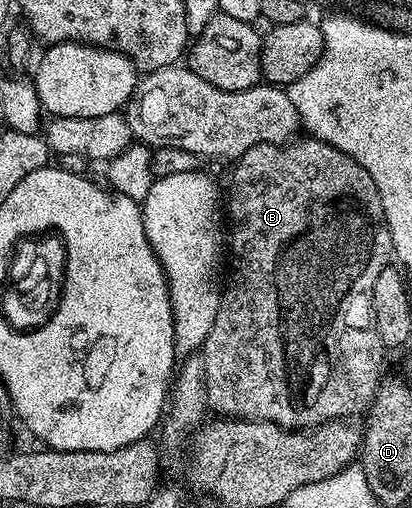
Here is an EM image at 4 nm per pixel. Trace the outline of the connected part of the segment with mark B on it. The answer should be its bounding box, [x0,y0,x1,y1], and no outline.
[200,137,394,431]

